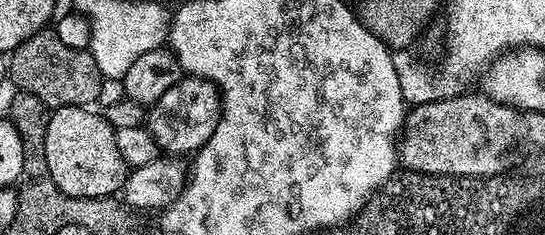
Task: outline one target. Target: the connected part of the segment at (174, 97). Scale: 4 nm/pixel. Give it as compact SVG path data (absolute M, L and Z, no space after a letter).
M182 77L162 93L157 103L147 108L146 126L161 152L172 157L188 157L210 141L219 120L220 91L216 84L205 79Z

